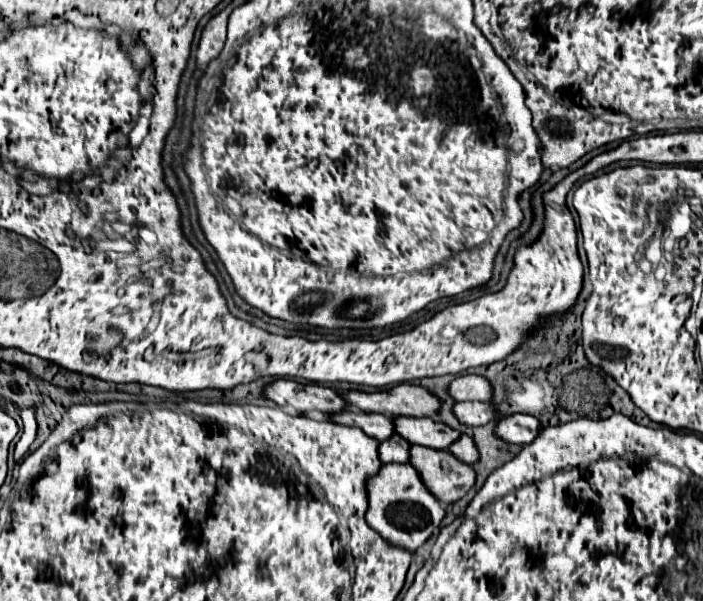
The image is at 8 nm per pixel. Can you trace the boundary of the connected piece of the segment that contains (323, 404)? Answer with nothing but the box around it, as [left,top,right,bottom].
[266,379,348,415]

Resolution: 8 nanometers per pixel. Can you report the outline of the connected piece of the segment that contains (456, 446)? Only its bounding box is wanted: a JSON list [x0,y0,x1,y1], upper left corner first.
[448,435,478,465]

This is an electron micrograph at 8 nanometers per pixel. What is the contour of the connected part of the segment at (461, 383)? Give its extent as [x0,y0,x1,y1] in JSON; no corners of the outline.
[450,375,492,401]

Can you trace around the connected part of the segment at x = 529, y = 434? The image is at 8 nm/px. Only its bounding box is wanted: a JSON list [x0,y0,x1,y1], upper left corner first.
[496,413,540,445]

